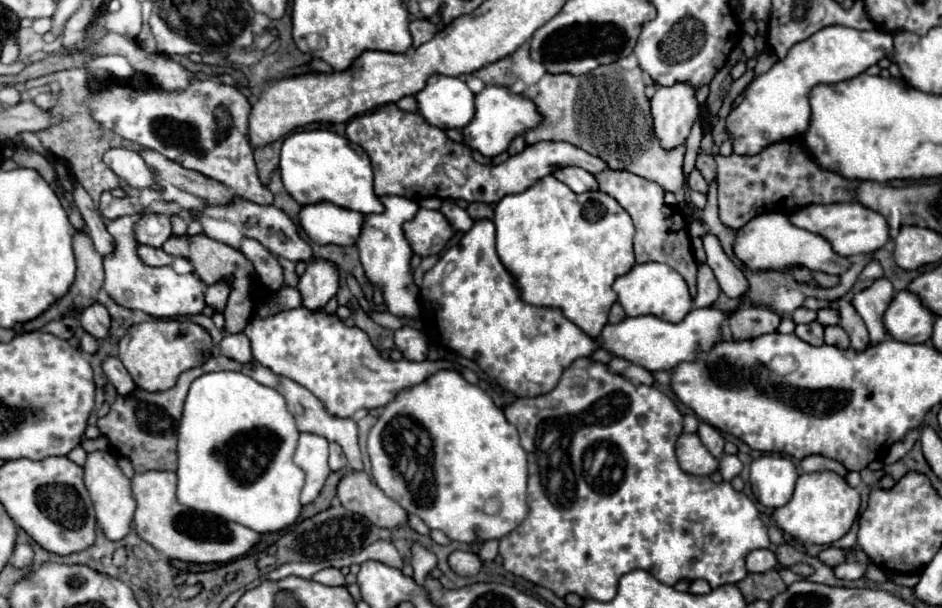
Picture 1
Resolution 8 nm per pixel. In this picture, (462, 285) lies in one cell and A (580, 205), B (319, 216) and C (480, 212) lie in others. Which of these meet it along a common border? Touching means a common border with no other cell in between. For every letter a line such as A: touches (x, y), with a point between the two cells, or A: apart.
A: touches (520, 290)
B: apart
C: touches (484, 218)

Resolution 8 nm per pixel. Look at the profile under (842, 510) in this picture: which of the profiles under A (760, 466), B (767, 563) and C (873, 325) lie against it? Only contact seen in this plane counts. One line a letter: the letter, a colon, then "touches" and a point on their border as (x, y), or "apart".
A: touches (791, 495)
B: apart
C: apart

